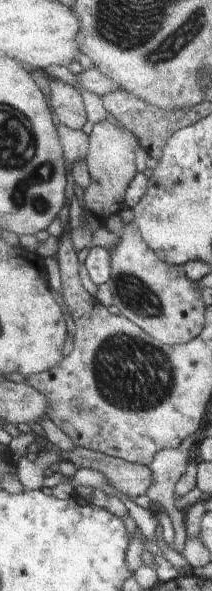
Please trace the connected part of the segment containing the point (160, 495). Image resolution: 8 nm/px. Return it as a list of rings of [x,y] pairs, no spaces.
[[[178,449],[161,450],[149,467],[153,472],[153,483],[146,490],[146,495],[150,501],[156,502],[164,508],[173,524],[175,539],[174,550],[183,554],[187,541],[185,510],[178,510],[174,506],[176,490],[175,485],[181,476],[186,474],[189,462],[192,459],[188,453]]]

